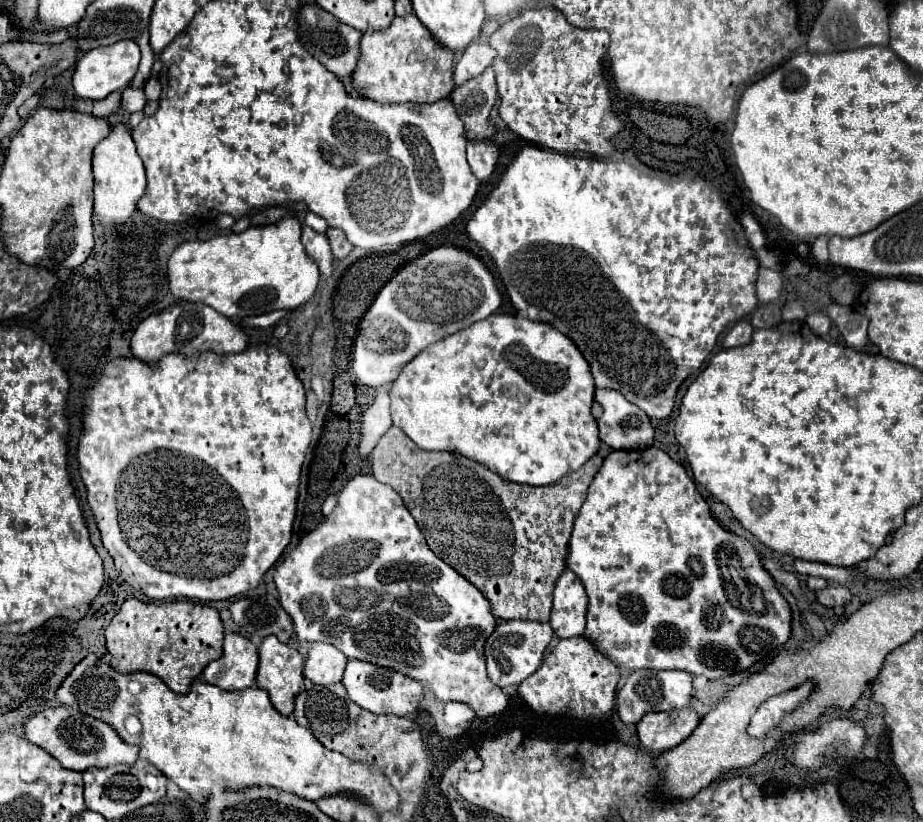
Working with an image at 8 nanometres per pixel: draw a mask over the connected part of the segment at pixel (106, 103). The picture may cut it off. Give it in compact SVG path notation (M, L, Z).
M124 89L116 91L116 93L110 93L108 97L100 99L100 101L94 101L94 115L96 117L110 117L114 115L118 109L120 109L121 93Z

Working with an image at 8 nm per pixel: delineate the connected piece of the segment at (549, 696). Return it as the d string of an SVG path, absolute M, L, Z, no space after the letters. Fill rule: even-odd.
M586 637L562 639L544 659L542 667L520 683L518 695L528 703L534 713L562 715L580 723L598 723L612 715L620 669Z

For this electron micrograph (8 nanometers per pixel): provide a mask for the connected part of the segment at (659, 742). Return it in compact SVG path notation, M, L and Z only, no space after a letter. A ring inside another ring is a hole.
M686 707L660 713L646 713L636 725L636 729L642 749L658 755L690 737L698 723L698 713L692 707Z

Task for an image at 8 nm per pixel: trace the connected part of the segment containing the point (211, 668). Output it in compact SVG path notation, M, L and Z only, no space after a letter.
M228 633L224 637L224 653L220 659L206 665L202 679L220 689L246 689L254 685L258 667L258 649L246 637Z

